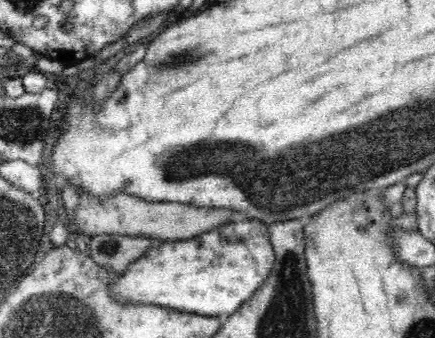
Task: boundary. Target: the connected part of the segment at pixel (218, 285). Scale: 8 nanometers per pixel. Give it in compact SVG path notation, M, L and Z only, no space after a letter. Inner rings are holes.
M258 219L228 224L202 236L166 242L134 261L118 280L111 280L110 295L120 303L146 303L193 315L225 318L234 314L266 282L275 254L267 224Z

